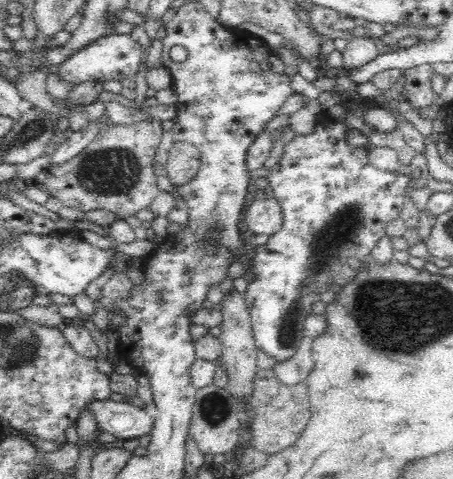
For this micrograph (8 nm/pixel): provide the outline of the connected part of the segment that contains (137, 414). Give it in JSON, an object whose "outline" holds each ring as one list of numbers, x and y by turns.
{"outline":[[92,400,86,404,96,417,97,424,104,433,110,433,117,439,138,439,151,434,155,416,153,410,134,406,127,401]]}

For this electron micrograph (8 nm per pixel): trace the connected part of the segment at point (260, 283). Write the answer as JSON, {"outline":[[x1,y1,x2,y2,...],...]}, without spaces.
{"outline":[[364,101,355,112,350,112,344,106,346,114,342,119,322,111,316,119,314,131,308,135,297,133,285,144,281,159,266,176,273,195,282,207,282,228,267,239,261,239,256,247,252,264,254,277,251,282,248,281,244,297,251,316,255,345,278,363,296,354,305,336,304,319,312,314,311,305,319,300,320,293,354,280,360,264,370,258,370,251,386,235,386,224,400,217,402,212,404,190,411,178,381,171,369,161,368,147,346,143,346,132,350,130,366,135,375,131,362,120,362,115,371,106]]}

